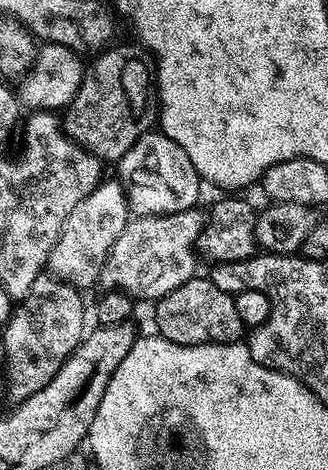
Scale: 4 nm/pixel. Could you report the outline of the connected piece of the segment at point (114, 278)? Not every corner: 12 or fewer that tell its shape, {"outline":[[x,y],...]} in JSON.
{"outline":[[200,209],[129,218],[100,274],[133,300],[197,274]]}

